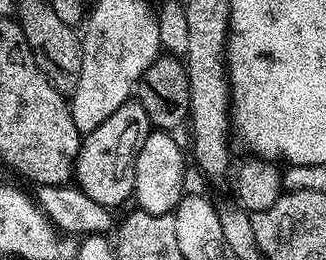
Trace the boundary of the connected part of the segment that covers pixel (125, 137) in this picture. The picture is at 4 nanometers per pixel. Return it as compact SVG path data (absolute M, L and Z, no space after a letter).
M136 100L120 104L102 124L82 140L78 158L74 161L76 186L96 202L107 208L115 208L121 202L130 202L134 193L136 158L141 145L152 131L148 112Z

